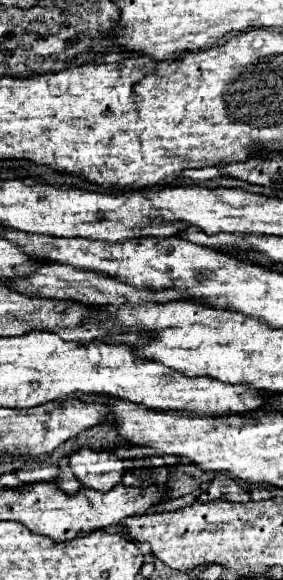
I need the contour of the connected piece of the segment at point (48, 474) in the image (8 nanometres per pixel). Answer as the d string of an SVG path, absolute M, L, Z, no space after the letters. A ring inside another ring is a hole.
M47 467L47 469L39 469L33 473L25 473L25 475L31 477L31 483L33 481L51 481L57 475L57 471L59 471L59 467Z

